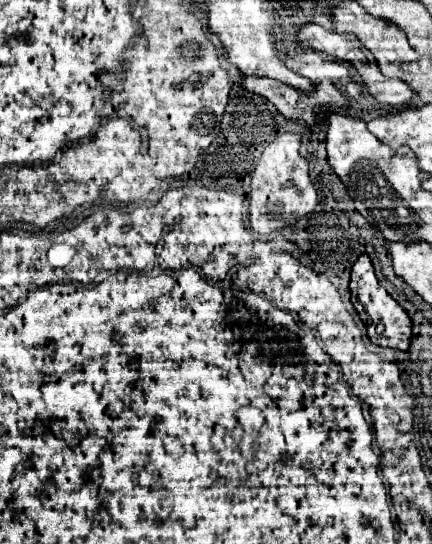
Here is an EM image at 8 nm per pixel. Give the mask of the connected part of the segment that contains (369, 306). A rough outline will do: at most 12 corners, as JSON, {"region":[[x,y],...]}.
{"region":[[362,254],[350,294],[372,344],[408,350],[412,322]]}

